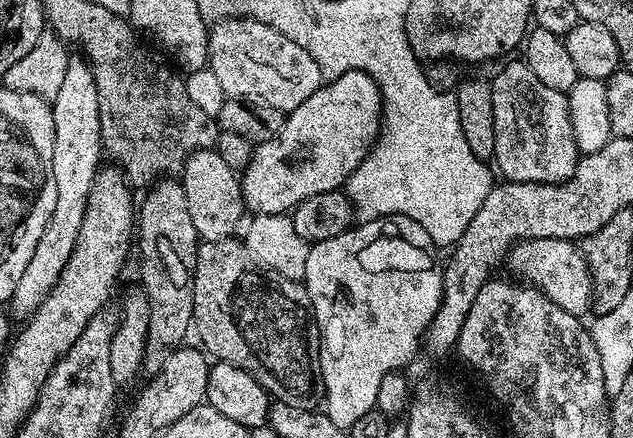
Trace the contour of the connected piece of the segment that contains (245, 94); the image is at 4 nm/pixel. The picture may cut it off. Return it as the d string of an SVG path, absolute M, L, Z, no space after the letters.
M256 18L219 19L208 32L208 66L229 99L283 112L298 108L302 100L310 100L322 85L322 71L314 56Z

